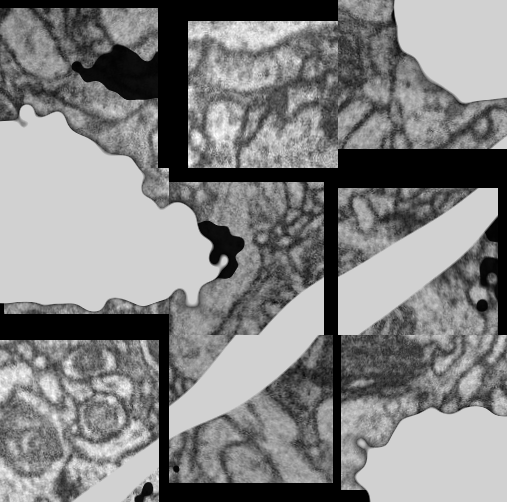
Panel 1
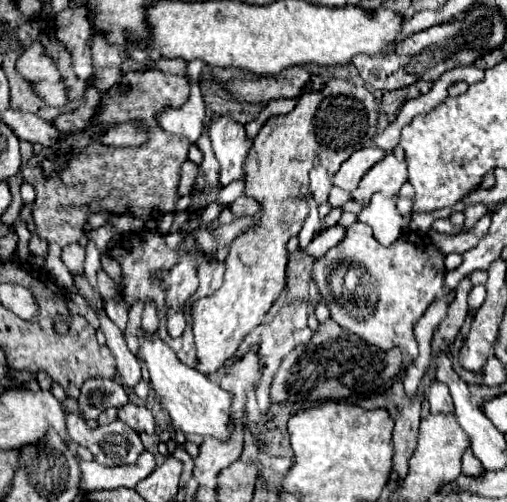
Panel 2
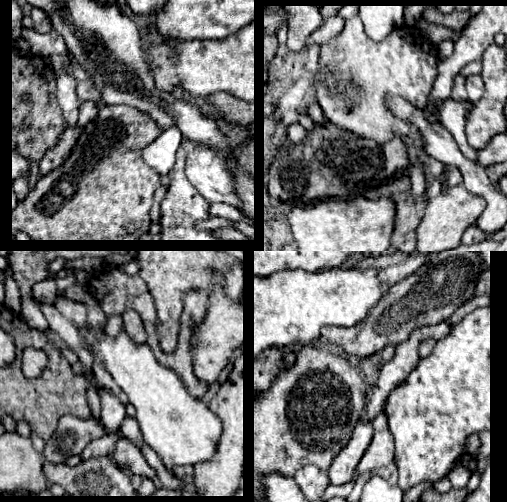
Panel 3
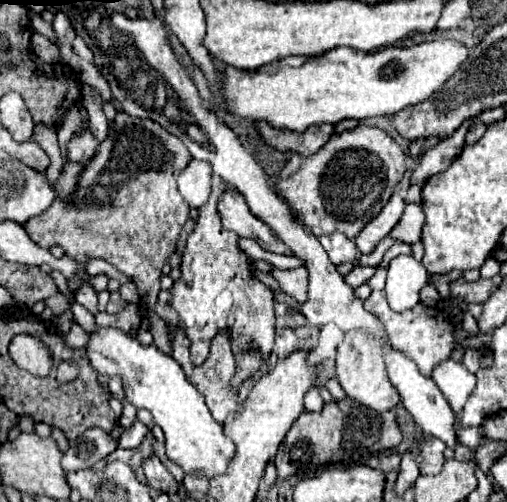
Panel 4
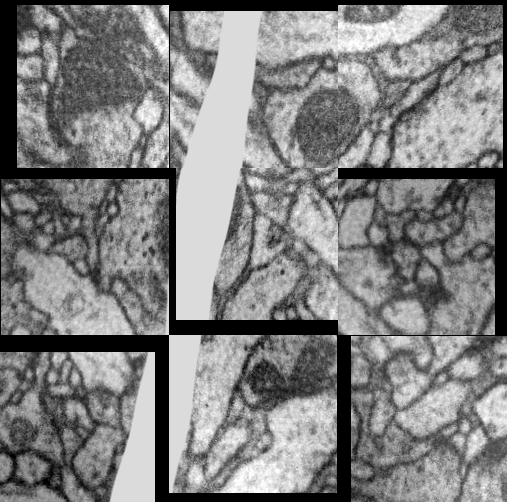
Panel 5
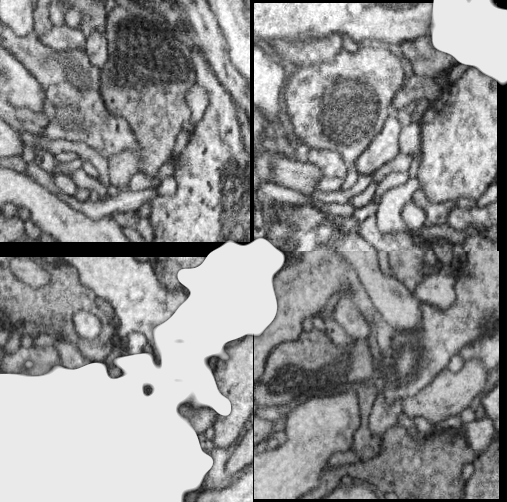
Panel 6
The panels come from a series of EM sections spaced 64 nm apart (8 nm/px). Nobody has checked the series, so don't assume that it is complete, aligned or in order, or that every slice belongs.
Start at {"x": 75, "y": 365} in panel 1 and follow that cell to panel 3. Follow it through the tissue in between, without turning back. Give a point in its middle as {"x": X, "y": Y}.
{"x": 75, "y": 435}

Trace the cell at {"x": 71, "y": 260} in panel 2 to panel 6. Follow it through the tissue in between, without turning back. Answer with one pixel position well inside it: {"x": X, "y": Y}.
{"x": 64, "y": 182}

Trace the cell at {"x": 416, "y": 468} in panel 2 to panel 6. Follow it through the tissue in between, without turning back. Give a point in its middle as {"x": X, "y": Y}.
{"x": 452, "y": 392}

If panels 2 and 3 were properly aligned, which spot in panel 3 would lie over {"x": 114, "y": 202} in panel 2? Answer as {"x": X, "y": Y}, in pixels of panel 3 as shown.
{"x": 101, "y": 234}

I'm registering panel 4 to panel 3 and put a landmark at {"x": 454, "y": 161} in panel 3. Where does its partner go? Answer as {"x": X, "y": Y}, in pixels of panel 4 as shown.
{"x": 447, "y": 437}

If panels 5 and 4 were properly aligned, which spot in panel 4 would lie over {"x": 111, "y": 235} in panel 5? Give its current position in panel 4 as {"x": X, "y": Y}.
{"x": 173, "y": 302}

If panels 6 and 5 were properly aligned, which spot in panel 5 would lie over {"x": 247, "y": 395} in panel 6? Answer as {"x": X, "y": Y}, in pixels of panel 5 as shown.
{"x": 223, "y": 391}

